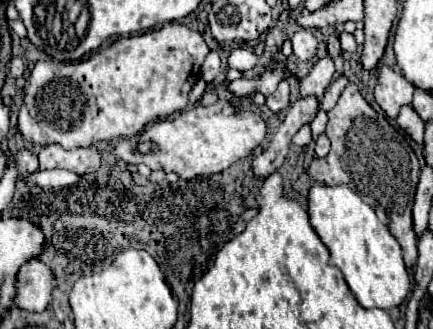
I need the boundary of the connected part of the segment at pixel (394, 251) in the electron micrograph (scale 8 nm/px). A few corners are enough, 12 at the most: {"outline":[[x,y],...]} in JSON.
{"outline":[[313,185],[309,221],[361,307],[411,279],[401,245],[347,185]]}

